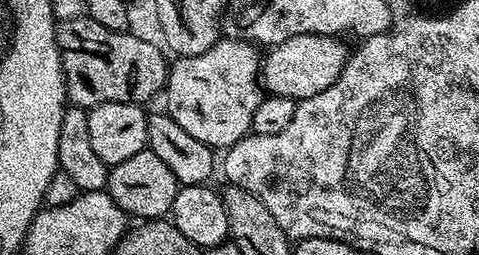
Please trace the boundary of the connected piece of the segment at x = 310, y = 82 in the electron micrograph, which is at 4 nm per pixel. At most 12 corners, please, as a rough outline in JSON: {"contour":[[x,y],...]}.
{"contour":[[296,34],[260,64],[269,95],[328,90],[350,59],[337,36]]}

